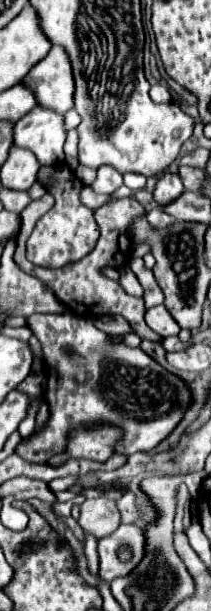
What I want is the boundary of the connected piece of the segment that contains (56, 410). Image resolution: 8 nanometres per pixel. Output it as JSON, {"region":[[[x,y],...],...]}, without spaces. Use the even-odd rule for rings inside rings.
{"region":[[[34,313],[28,317],[30,331],[38,337],[44,359],[44,375],[46,375],[46,391],[44,401],[48,403],[48,421],[40,431],[24,437],[16,447],[16,455],[30,463],[46,463],[54,453],[60,453],[66,445],[66,433],[78,425],[94,425],[94,421],[106,421],[124,429],[124,439],[118,443],[116,451],[134,453],[144,449],[154,449],[162,443],[182,421],[184,413],[192,405],[192,389],[178,375],[166,371],[160,363],[156,363],[142,349],[132,349],[128,345],[118,345],[106,341],[106,333],[94,327],[94,323],[86,317],[78,317],[74,313],[62,315],[44,315]],[[64,347],[72,347],[74,353],[70,357],[64,355]]]}

